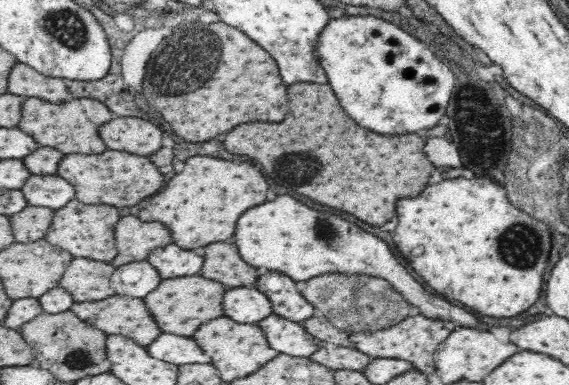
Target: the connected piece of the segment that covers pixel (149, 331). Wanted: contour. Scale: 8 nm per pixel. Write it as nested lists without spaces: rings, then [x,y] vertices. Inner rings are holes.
[[[110,296],[108,300],[92,304],[74,304],[72,312],[76,312],[80,320],[86,320],[106,334],[122,334],[144,346],[162,334],[144,300],[140,298]]]

